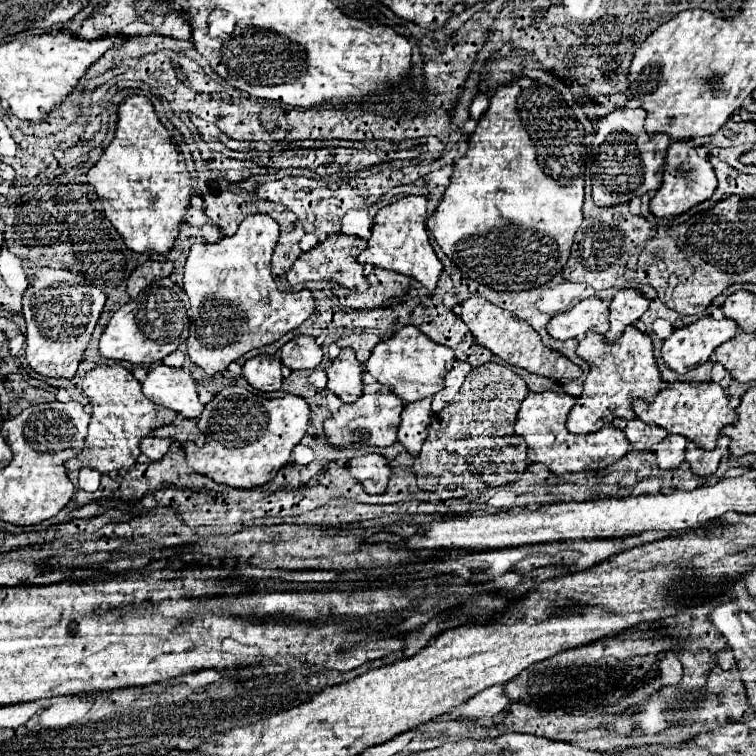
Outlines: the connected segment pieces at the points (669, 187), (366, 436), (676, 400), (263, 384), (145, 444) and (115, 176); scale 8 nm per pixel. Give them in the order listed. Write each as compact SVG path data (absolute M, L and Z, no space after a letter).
M688 141L670 143L668 151L666 151L664 181L662 181L660 189L654 193L654 197L650 199L650 211L656 217L676 217L676 215L688 211L690 207L694 207L696 203L710 199L716 185L718 185L718 181L716 181L710 161L702 159L696 153L696 147L692 147Z
M370 383L370 385L364 385L364 393L356 403L342 405L340 411L324 423L324 431L330 443L336 447L350 447L356 443L390 447L396 441L402 409L404 409L404 401L398 395L394 395L388 387L380 383Z
M674 381L674 383L668 383L652 403L646 403L644 399L634 399L632 407L638 419L660 425L668 433L684 435L686 439L694 441L702 449L714 449L716 441L720 439L722 427L736 423L738 419L736 409L728 405L728 397L724 389L714 381L706 381L706 383Z
M256 355L244 363L242 375L258 391L278 391L282 385L282 361L276 355Z
M148 435L148 437L142 439L140 449L142 449L142 453L144 453L150 461L158 461L158 459L162 459L162 457L166 455L170 443L172 443L170 439L160 439L160 437Z
M132 95L118 103L116 107L116 135L112 143L104 149L102 157L90 167L88 171L88 183L96 189L102 205L104 215L114 225L114 229L124 237L124 243L132 251L156 251L166 253L172 249L172 243L178 237L178 227L184 221L188 203L190 203L190 189L192 179L186 169L186 163L180 159L180 153L176 151L176 145L170 139L170 133L164 129L164 125L158 121L152 103L144 95Z

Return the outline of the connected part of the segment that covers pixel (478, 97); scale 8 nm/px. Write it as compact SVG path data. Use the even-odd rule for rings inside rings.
M478 91L478 93L474 95L472 103L470 103L470 117L478 121L478 119L484 115L486 107L488 107L488 93L482 93L482 91Z

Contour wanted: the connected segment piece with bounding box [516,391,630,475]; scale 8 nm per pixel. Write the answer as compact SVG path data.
M542 391L542 393L528 393L516 421L516 433L526 439L528 445L528 459L544 463L552 473L568 473L568 471L598 471L622 455L630 451L630 443L626 443L626 435L614 425L606 425L600 431L588 435L574 435L566 429L568 411L574 405L574 397L566 393Z

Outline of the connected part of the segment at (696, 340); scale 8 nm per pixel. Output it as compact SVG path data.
M702 317L696 323L674 329L674 333L662 345L664 363L676 371L686 373L686 369L706 363L712 351L724 341L736 337L738 325L734 319L714 319Z

